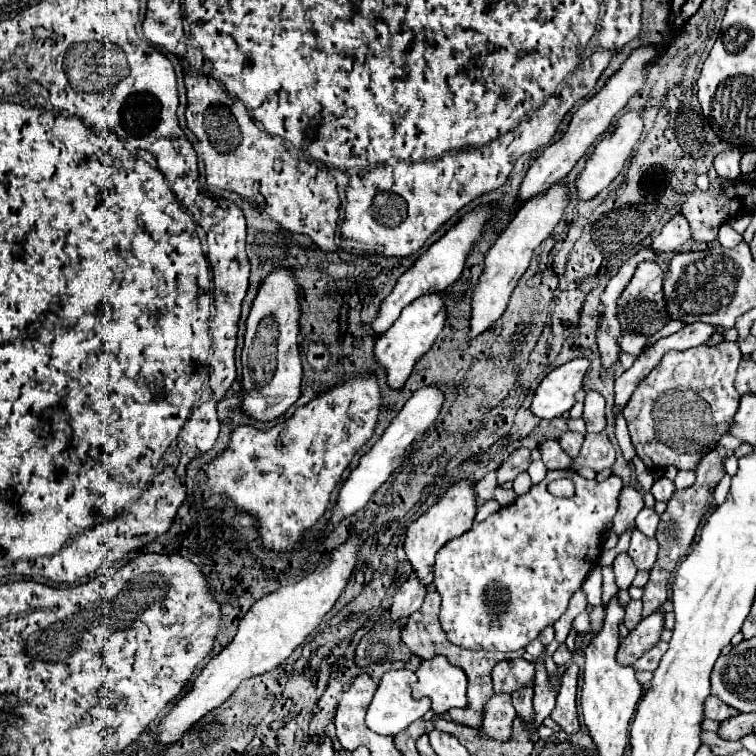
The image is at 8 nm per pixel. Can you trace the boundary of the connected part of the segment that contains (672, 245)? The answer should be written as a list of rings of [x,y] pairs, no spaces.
[[[682,213],[674,215],[662,229],[662,233],[652,241],[652,247],[656,253],[664,251],[678,251],[688,239],[690,239],[690,227],[686,223],[686,217]]]

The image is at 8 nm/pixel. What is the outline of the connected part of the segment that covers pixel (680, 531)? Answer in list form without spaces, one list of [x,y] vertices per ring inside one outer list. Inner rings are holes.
[[[724,435],[720,439],[720,443],[716,445],[714,451],[710,451],[708,455],[702,457],[702,461],[696,465],[696,481],[694,485],[686,487],[686,489],[676,489],[672,499],[668,501],[668,507],[666,511],[660,515],[660,525],[658,525],[658,531],[656,531],[656,539],[658,539],[658,545],[660,545],[660,551],[658,551],[658,559],[654,563],[654,567],[650,569],[650,581],[646,583],[644,587],[644,597],[642,597],[642,603],[644,603],[644,609],[642,609],[642,615],[650,615],[652,611],[658,611],[666,597],[668,597],[668,579],[672,575],[672,571],[678,567],[678,563],[688,555],[690,551],[690,545],[694,541],[694,535],[700,527],[700,521],[702,517],[710,515],[710,511],[716,507],[714,503],[714,487],[718,485],[718,481],[724,477],[724,461],[734,455],[734,451],[742,445],[740,439],[736,439],[734,435]]]

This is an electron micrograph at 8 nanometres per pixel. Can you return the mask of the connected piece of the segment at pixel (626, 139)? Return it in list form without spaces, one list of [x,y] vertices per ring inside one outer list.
[[[640,111],[624,113],[624,115],[616,121],[616,125],[596,143],[594,153],[588,157],[584,171],[582,171],[580,177],[576,179],[576,189],[578,189],[578,197],[580,197],[580,199],[592,199],[594,195],[598,195],[604,187],[608,187],[608,185],[614,181],[614,177],[624,169],[624,163],[626,163],[626,159],[630,157],[634,145],[638,143],[642,131],[644,131],[644,119],[642,119],[642,113],[640,113]]]

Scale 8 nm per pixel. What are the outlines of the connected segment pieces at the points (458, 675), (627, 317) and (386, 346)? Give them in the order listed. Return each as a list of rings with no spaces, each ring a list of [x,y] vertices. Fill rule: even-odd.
[[[442,655],[422,661],[416,669],[418,683],[412,687],[412,695],[430,697],[432,711],[436,715],[448,713],[452,707],[466,707],[466,673]]]
[[[644,261],[644,263],[638,265],[634,277],[630,279],[626,289],[618,297],[618,313],[616,313],[616,317],[618,317],[618,321],[622,325],[622,333],[640,333],[640,335],[646,335],[650,339],[664,325],[668,325],[672,321],[670,313],[666,313],[666,299],[664,299],[662,279],[664,279],[664,271],[660,269],[658,263]]]
[[[430,293],[418,297],[414,303],[406,305],[402,309],[402,315],[394,321],[394,325],[378,337],[376,343],[376,359],[380,365],[386,367],[388,373],[388,385],[392,389],[400,389],[406,379],[410,377],[414,363],[432,347],[434,339],[440,335],[446,323],[446,305],[444,305],[444,295],[442,293]]]

